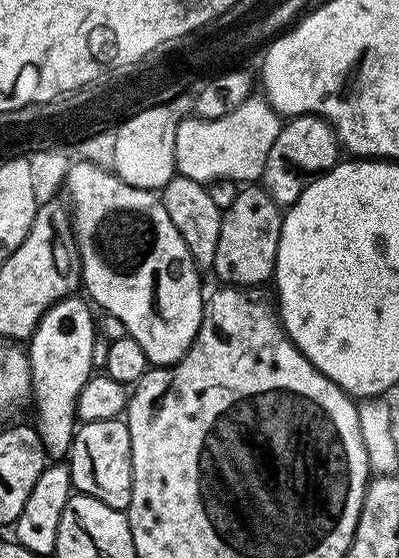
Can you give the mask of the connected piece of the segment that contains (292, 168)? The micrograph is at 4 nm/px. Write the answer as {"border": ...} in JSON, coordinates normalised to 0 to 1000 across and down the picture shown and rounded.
{"border":[[[737,206],[704,226],[687,260],[677,260],[677,281],[662,297],[657,332],[699,364],[719,375],[757,353],[772,330],[797,314],[855,290],[857,265],[842,237],[802,206]]]}

